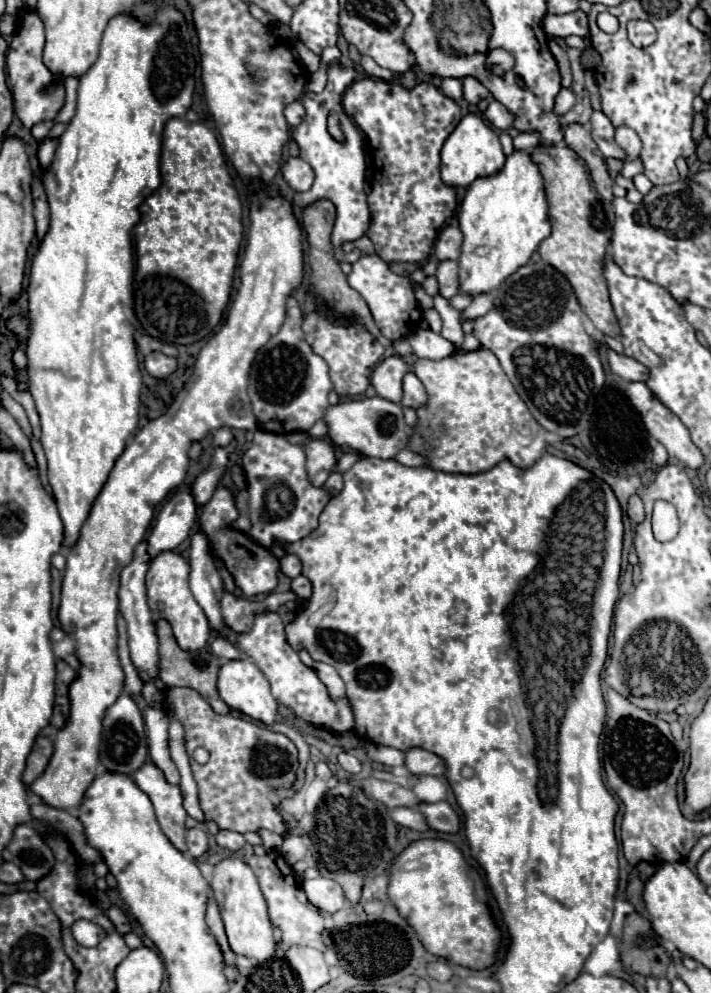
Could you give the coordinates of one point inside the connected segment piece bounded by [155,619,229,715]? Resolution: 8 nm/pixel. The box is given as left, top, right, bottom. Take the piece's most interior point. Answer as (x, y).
(198, 670)

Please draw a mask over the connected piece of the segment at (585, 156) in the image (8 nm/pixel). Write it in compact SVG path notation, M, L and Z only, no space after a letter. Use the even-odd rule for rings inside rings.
M569 125L565 127L565 143L569 149L573 149L589 167L589 173L591 173L591 179L595 183L595 189L599 191L599 195L607 201L613 201L613 193L611 193L611 185L613 185L613 179L609 177L607 173L607 165L605 165L605 159L603 155L597 151L597 145L593 143L591 135L589 135L589 129L583 127L583 125Z

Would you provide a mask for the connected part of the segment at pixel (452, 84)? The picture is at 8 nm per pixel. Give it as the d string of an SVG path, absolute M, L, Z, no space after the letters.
M443 79L441 91L443 91L447 97L459 101L459 99L463 97L463 85L461 85L461 79Z

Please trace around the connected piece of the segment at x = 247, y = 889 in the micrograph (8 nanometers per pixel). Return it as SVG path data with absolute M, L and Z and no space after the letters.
M225 859L215 865L211 889L219 905L219 911L225 923L225 933L229 939L229 947L233 949L233 953L257 959L259 963L269 961L275 955L273 923L269 919L265 897L261 895L253 869L241 859Z

